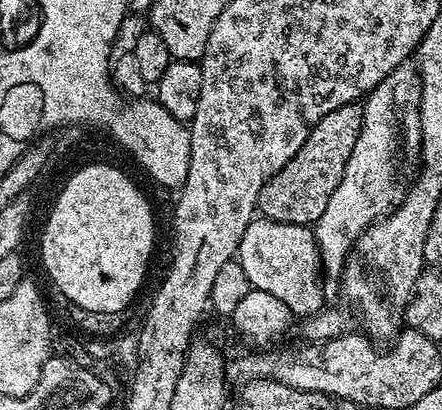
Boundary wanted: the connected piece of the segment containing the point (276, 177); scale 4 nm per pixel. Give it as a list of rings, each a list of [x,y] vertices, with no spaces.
[[[359,102],[347,103],[334,109],[334,113],[326,113],[326,117],[322,117],[322,121],[318,121],[314,129],[310,129],[310,137],[302,141],[302,149],[298,149],[298,153],[294,153],[294,157],[286,161],[283,169],[274,172],[266,181],[266,185],[262,185],[262,193],[256,202],[259,214],[279,223],[315,225],[322,217],[322,212],[326,210],[330,193],[338,189],[338,181],[342,181],[342,173],[346,173],[346,161],[350,161],[350,153],[354,151],[354,141],[358,139],[363,116],[364,108]]]

